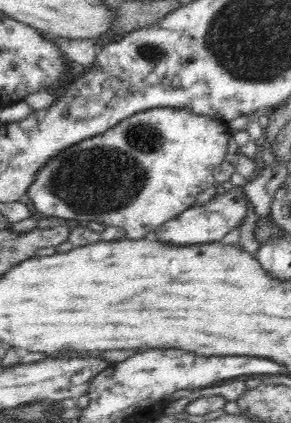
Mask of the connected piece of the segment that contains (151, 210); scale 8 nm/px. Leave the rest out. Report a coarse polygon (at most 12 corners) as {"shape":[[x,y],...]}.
{"shape":[[146,109],[38,169],[45,217],[133,240],[195,206],[233,133]]}

